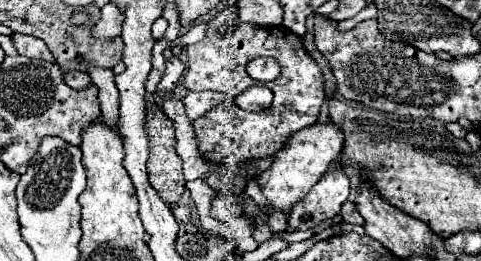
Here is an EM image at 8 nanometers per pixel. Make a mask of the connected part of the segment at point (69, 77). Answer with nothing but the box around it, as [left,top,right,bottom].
[63,70,91,90]

